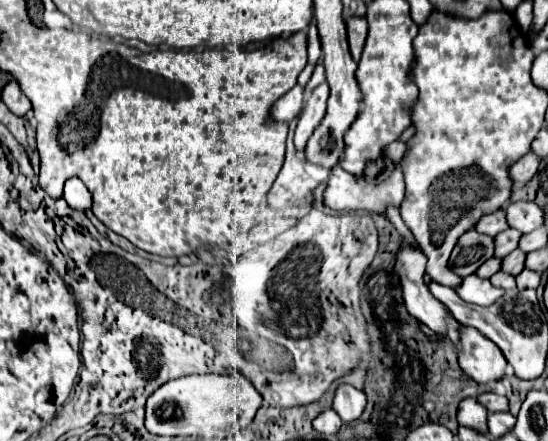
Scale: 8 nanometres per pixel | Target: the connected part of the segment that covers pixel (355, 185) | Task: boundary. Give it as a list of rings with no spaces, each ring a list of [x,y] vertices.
[[[394,141],[384,149],[384,155],[388,159],[392,159],[396,167],[394,167],[392,175],[386,181],[382,181],[380,185],[366,183],[362,177],[346,173],[340,165],[332,167],[330,173],[328,173],[328,185],[324,189],[324,205],[330,207],[330,209],[334,209],[334,211],[344,211],[344,213],[350,213],[350,211],[368,211],[368,213],[376,213],[376,215],[386,215],[388,203],[392,203],[394,207],[400,207],[400,203],[404,199],[405,183],[399,164],[404,159],[406,151],[408,151],[408,145],[404,141]]]

